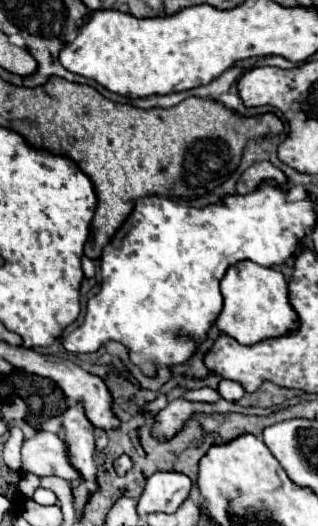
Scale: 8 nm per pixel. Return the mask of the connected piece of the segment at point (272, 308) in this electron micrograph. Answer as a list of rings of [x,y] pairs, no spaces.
[[[250,260],[234,264],[220,282],[224,308],[216,318],[220,332],[236,338],[240,344],[256,344],[264,338],[276,338],[296,328],[296,312],[288,306],[286,278],[274,270],[258,266]]]

